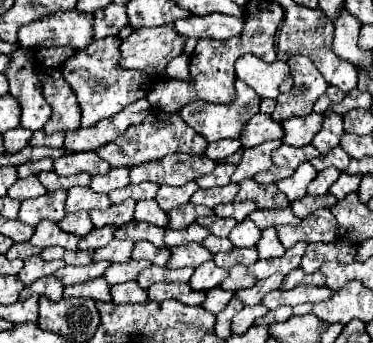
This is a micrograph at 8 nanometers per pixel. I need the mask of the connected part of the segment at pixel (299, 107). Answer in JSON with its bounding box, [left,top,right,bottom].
[271,55,329,123]

